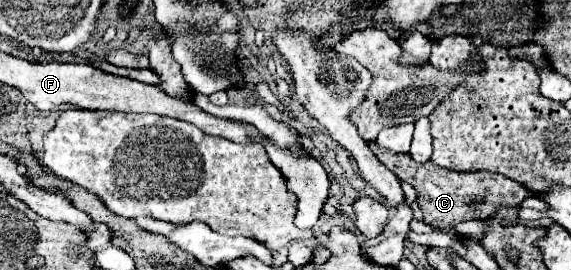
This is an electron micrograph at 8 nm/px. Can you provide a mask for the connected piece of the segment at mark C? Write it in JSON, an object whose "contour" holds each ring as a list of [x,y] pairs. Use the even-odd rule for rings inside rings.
{"contour":[[[369,141],[367,145],[377,155],[377,159],[399,177],[399,181],[413,185],[413,189],[417,191],[417,203],[423,211],[423,221],[441,233],[455,235],[455,231],[453,231],[455,223],[469,221],[469,219],[493,217],[501,207],[519,205],[523,199],[535,195],[533,191],[529,191],[527,187],[523,187],[521,183],[517,183],[505,175],[497,175],[497,173],[489,173],[489,171],[465,171],[465,173],[449,171],[449,169],[435,165],[433,161],[415,163],[409,155],[391,153],[389,149],[379,147],[375,141]],[[471,203],[477,203],[479,207],[469,209]]]}

